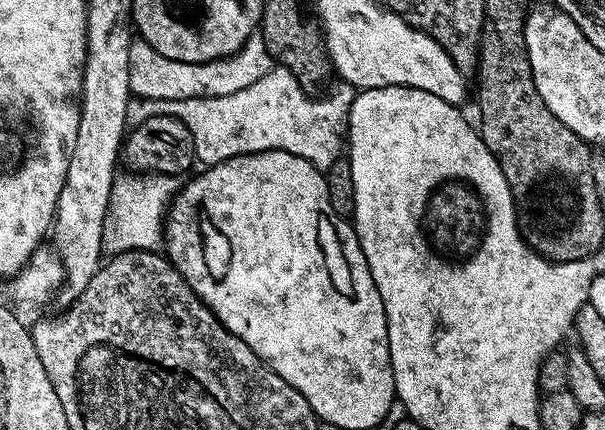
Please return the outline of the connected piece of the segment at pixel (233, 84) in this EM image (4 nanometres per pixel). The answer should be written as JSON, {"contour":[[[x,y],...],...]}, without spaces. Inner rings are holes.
{"contour":[[[254,33],[232,57],[205,64],[181,63],[169,60],[141,39],[134,40],[129,49],[129,87],[132,96],[140,99],[181,100],[185,98],[231,95],[257,83],[274,66],[274,58],[265,47],[262,34]]]}

